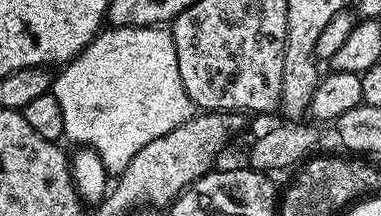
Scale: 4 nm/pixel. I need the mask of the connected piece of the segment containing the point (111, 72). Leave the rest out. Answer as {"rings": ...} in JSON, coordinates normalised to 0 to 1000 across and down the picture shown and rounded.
{"rings":[[[312,116],[278,125],[205,259],[150,324],[136,421],[168,528],[171,648],[197,676],[234,676],[257,708],[281,806],[307,810],[346,755],[346,718],[367,681],[388,681],[399,644],[441,625],[462,588],[512,537],[514,495],[483,421],[472,366],[472,292],[462,292],[462,199],[444,130],[412,116]]]}

